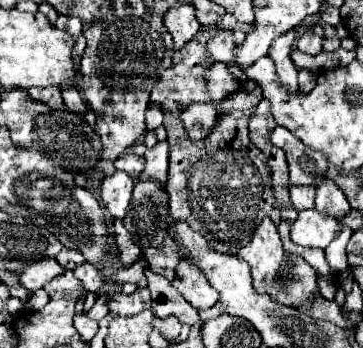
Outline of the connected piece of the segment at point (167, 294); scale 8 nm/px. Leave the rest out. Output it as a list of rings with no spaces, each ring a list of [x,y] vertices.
[[[146,270],[146,278],[148,278],[148,290],[152,294],[152,310],[158,318],[174,316],[174,318],[178,318],[180,324],[186,324],[186,326],[202,324],[198,310],[192,308],[176,292],[176,288],[172,288],[172,284],[168,280],[164,280],[164,276],[158,276],[152,270]]]

